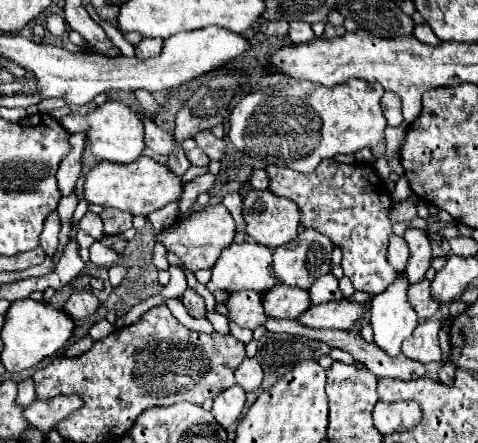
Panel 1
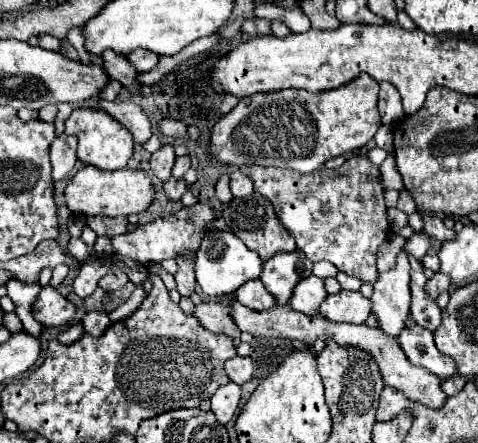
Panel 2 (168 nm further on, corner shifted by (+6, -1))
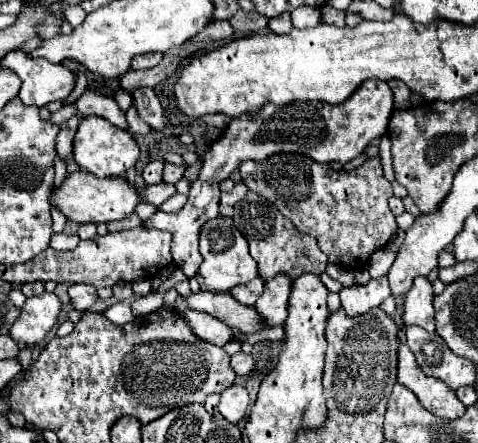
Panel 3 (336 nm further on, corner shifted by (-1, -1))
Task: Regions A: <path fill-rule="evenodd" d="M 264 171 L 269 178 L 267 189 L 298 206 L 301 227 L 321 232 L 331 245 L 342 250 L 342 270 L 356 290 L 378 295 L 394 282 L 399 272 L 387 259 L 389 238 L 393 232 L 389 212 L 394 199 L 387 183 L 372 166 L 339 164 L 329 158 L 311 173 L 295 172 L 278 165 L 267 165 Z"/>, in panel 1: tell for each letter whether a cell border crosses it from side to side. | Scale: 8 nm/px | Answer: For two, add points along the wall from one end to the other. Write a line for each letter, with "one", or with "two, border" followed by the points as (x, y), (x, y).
A: one

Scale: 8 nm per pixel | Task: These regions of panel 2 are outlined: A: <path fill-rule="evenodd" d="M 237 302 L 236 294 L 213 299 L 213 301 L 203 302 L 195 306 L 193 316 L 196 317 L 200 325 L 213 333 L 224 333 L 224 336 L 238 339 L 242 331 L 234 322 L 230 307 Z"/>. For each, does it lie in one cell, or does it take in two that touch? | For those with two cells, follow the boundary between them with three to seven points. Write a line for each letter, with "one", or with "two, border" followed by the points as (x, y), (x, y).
A: one

